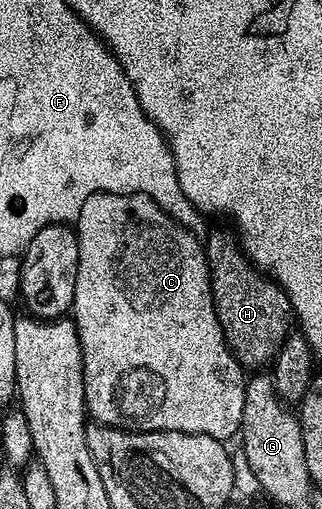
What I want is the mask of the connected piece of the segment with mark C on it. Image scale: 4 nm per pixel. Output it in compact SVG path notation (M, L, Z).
M96 192L82 206L80 216L74 222L74 231L78 238L78 278L74 286L74 302L72 303L71 319L76 322L80 349L82 350L82 362L84 363L84 406L87 415L97 424L104 424L107 428L123 428L126 432L193 432L194 434L206 434L215 440L231 441L240 431L242 422L242 406L244 405L244 385L246 383L245 369L234 358L234 354L228 349L226 338L222 334L222 326L218 322L218 314L214 310L214 298L212 297L212 274L208 270L208 253L205 245L196 241L196 236L188 228L179 224L175 215L163 212L149 196L140 192Z

